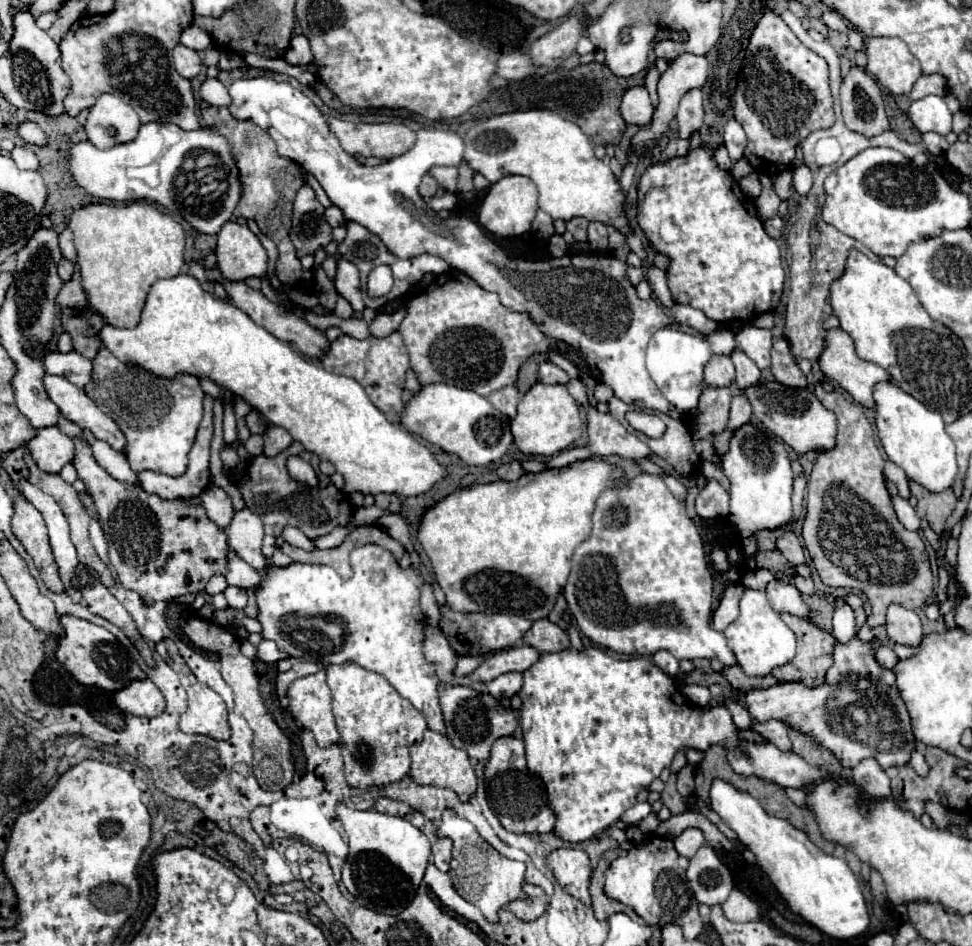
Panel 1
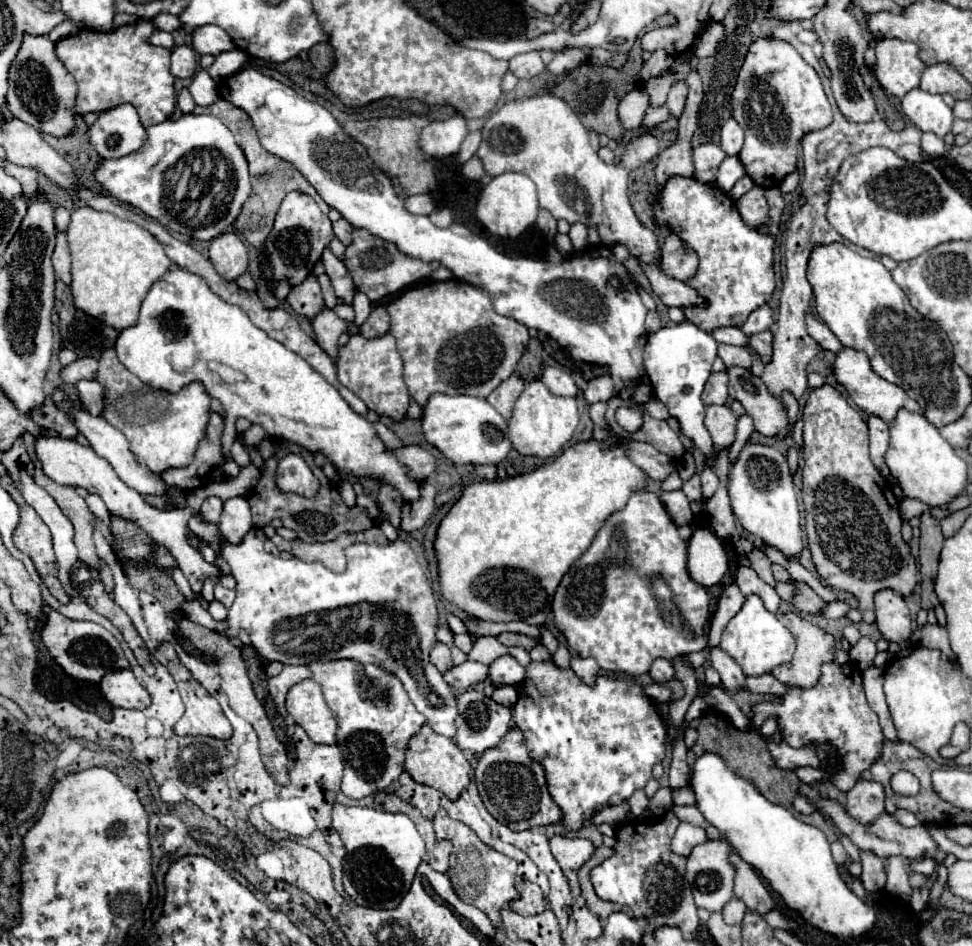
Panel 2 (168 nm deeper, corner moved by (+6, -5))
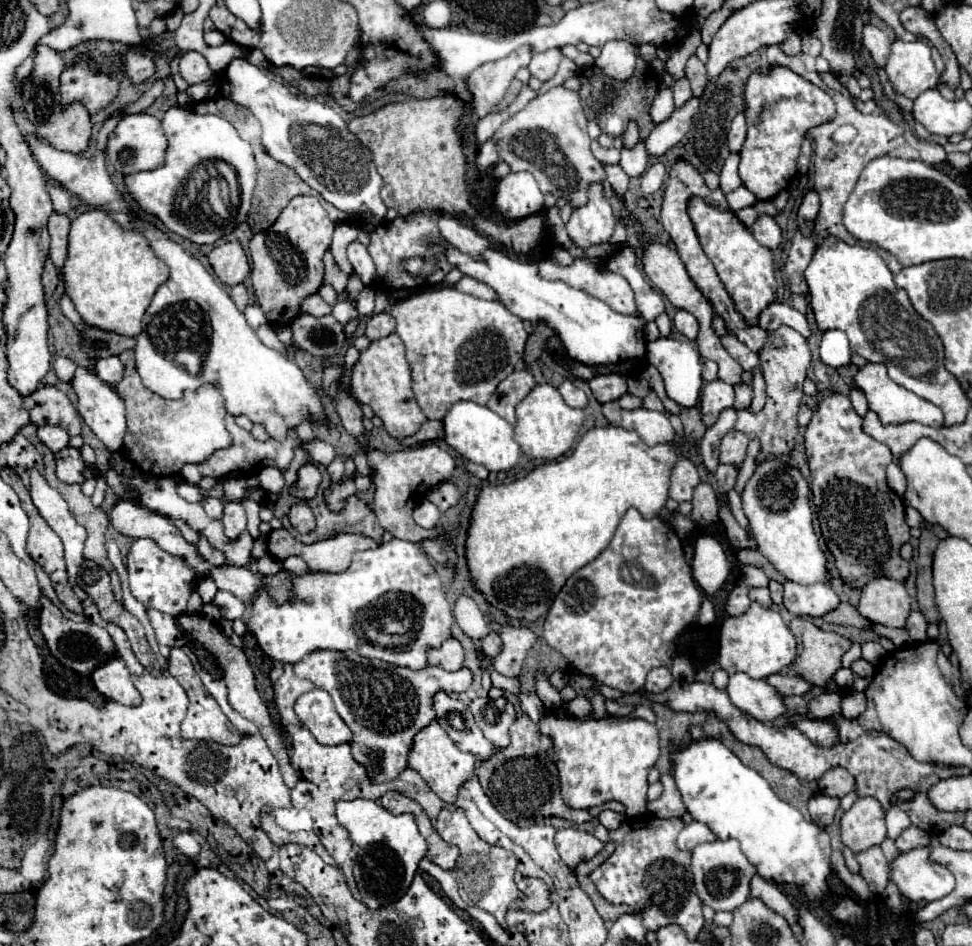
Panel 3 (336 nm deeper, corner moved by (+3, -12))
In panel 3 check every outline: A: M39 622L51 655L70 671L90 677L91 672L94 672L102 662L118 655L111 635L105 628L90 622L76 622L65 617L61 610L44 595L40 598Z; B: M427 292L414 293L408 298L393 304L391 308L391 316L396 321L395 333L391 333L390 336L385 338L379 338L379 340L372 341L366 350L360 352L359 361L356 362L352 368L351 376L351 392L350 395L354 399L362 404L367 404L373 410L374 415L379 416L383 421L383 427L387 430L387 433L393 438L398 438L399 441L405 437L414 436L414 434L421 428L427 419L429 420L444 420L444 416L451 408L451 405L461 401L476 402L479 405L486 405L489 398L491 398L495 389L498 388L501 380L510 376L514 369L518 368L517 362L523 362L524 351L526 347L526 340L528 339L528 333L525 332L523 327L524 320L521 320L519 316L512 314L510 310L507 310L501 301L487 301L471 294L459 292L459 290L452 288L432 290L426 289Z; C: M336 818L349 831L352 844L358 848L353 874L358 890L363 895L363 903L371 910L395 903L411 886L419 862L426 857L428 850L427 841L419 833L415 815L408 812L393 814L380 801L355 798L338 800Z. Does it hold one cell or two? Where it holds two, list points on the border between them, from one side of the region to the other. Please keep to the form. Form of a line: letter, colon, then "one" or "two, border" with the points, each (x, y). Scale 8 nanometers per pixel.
A: one
B: two, border (395, 333), (404, 346), (416, 402), (427, 418)
C: one

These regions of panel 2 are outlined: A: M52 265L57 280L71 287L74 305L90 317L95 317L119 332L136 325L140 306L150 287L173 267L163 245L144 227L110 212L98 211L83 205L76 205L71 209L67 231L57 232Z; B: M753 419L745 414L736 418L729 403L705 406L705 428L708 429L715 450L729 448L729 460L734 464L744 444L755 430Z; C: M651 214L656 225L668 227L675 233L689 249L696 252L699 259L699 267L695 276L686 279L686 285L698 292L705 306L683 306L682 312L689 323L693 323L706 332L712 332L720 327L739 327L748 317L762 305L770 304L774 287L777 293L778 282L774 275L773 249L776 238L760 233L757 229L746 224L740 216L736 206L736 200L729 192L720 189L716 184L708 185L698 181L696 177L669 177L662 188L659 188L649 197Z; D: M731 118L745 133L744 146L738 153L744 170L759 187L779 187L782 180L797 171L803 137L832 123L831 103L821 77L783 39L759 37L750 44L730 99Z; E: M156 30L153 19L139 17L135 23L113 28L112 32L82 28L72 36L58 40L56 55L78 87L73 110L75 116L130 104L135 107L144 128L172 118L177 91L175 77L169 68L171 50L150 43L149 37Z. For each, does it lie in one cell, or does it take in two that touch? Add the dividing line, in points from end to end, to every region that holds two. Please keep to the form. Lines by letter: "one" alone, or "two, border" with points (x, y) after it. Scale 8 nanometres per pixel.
A: two, border (65, 233), (70, 256), (69, 284)
B: two, border (737, 418), (734, 439), (729, 447)
C: one
D: one
E: one

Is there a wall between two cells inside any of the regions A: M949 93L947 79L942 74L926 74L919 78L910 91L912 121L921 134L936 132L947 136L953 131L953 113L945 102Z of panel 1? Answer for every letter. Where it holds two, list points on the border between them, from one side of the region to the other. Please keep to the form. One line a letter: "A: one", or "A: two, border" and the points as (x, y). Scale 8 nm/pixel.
A: two, border (944, 97), (930, 93), (912, 101)

